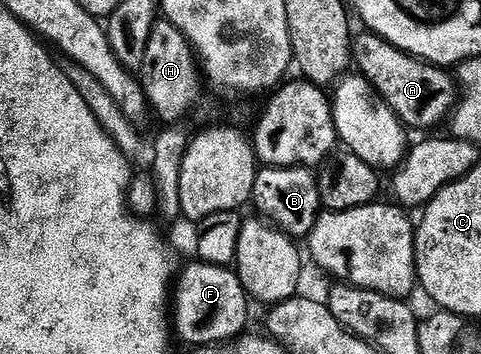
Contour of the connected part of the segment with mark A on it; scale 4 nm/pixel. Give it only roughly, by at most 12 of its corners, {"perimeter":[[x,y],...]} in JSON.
{"perimeter":[[371,32],[355,69],[405,127],[428,130],[458,105],[458,82]]}

